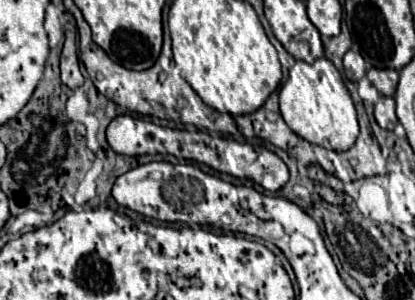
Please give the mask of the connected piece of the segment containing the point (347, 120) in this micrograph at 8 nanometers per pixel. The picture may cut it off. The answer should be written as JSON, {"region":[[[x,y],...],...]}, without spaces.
{"region":[[[326,57],[314,63],[296,61],[288,73],[288,81],[280,87],[280,113],[286,125],[302,139],[330,151],[348,151],[358,137],[358,115],[342,75]]]}

